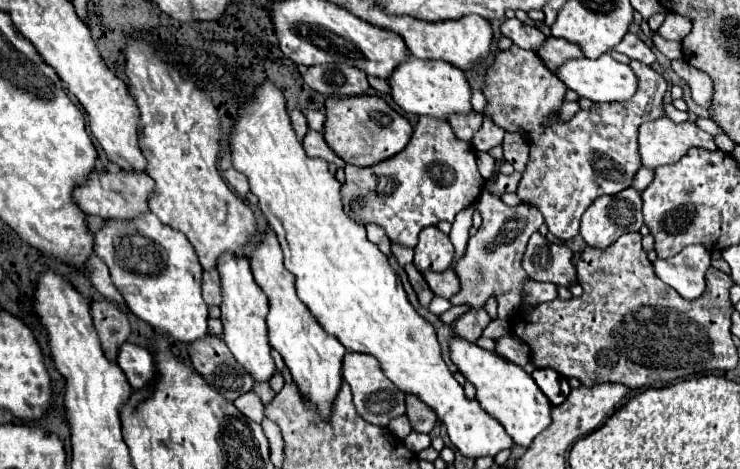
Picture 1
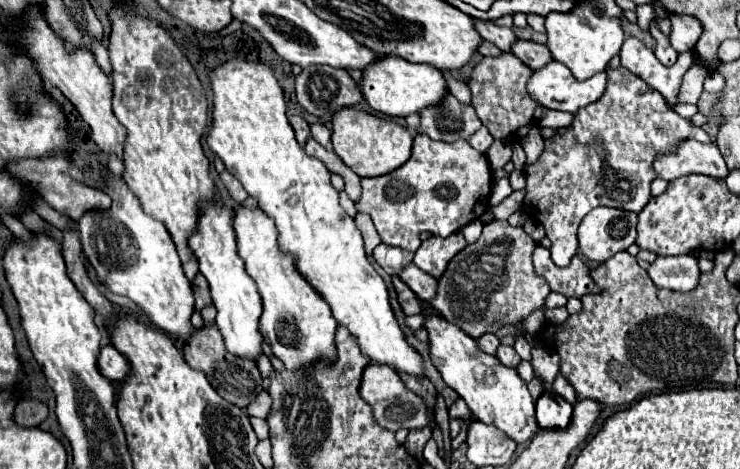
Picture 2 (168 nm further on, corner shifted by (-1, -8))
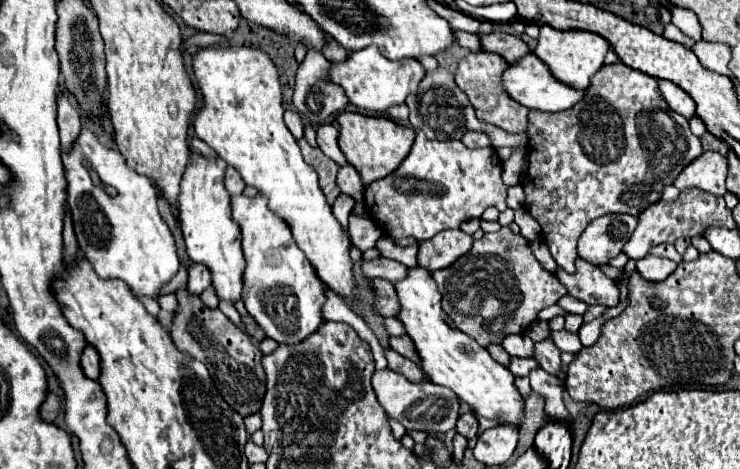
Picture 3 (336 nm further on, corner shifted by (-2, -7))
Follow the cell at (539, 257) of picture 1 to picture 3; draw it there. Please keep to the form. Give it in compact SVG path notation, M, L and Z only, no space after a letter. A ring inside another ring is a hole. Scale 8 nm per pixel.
M576 259L576 273L566 273L560 271L560 267L554 273L560 283L568 289L568 295L594 305L608 305L614 307L620 301L620 291L616 287L616 283L612 279L608 279L596 265L584 261L584 259Z

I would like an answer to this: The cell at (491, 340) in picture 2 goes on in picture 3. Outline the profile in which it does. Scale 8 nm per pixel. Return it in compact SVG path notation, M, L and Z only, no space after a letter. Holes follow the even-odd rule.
M492 343L490 347L486 347L488 349L488 353L498 361L498 363L502 363L502 365L506 365L508 367L508 363L510 363L510 355L504 351L504 347L502 345L496 345L496 343Z

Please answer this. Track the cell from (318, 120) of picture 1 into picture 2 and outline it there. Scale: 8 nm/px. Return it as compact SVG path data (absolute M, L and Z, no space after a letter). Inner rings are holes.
M313 124L311 126L311 136L325 148L329 148L329 142L331 142L331 130L325 126L325 124Z

